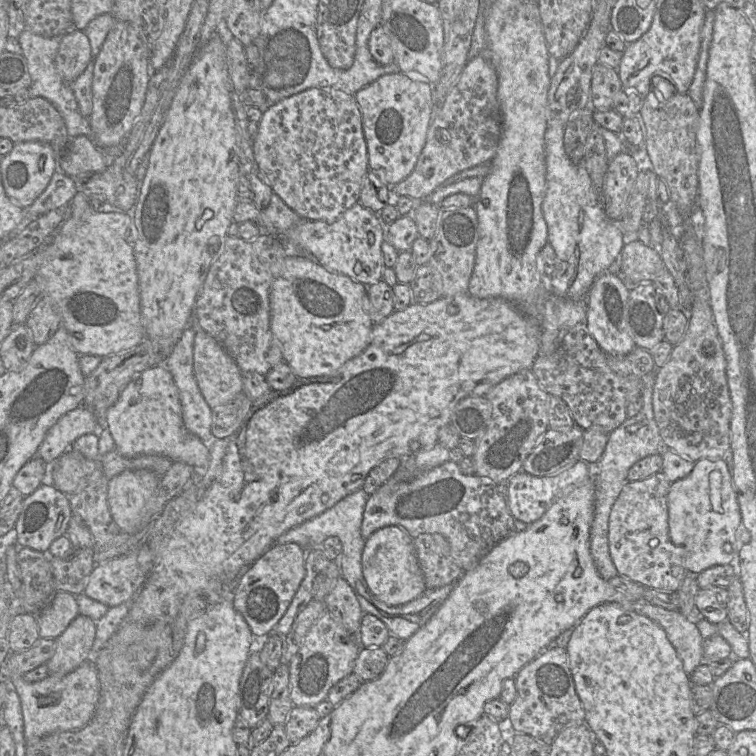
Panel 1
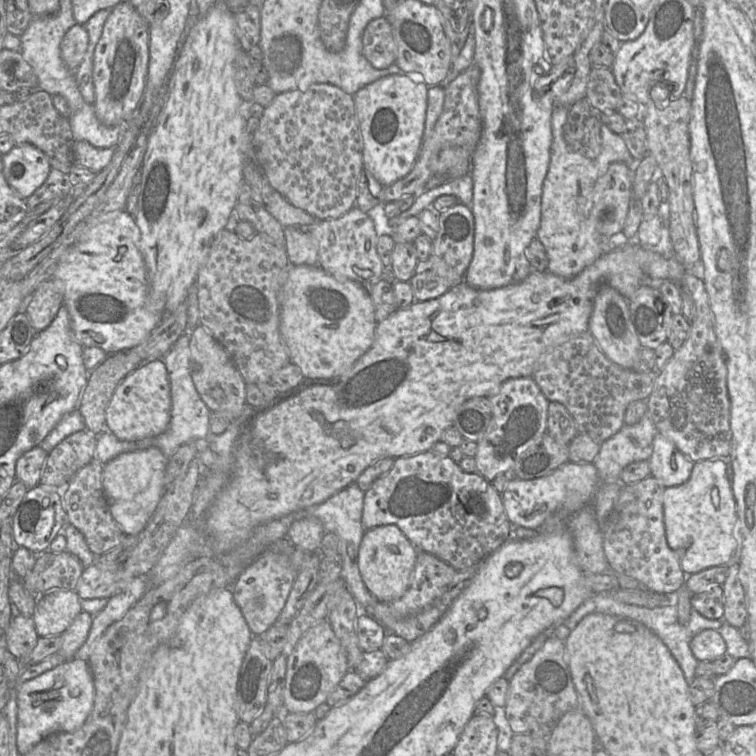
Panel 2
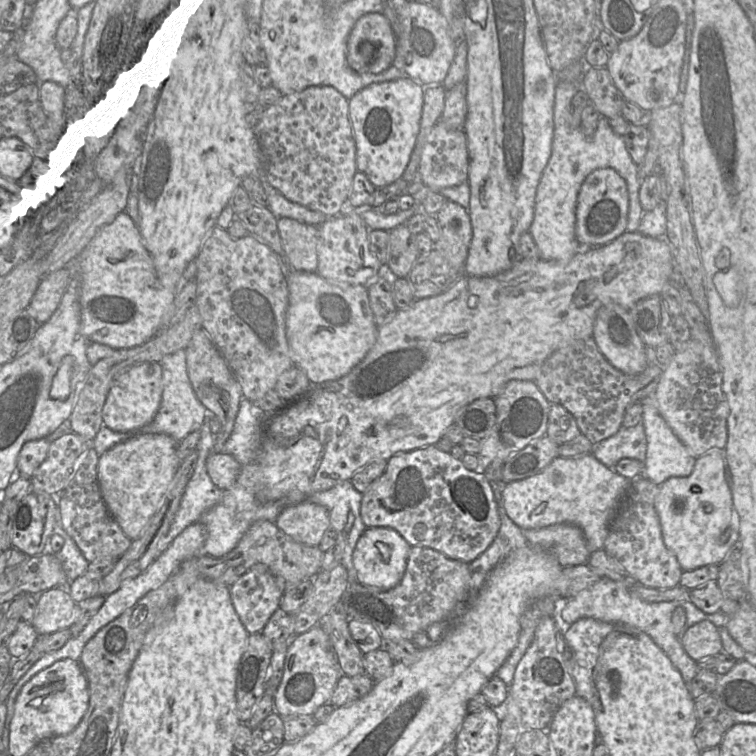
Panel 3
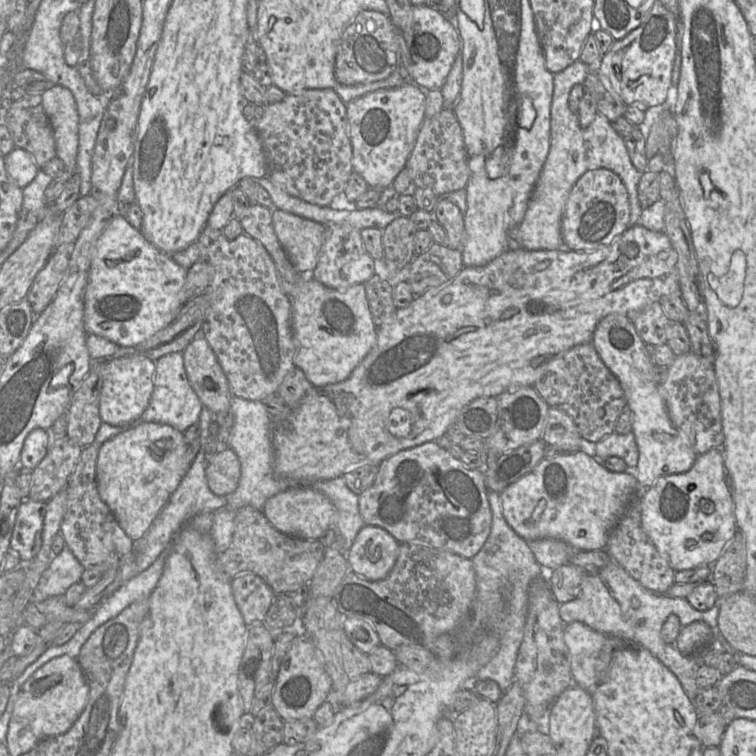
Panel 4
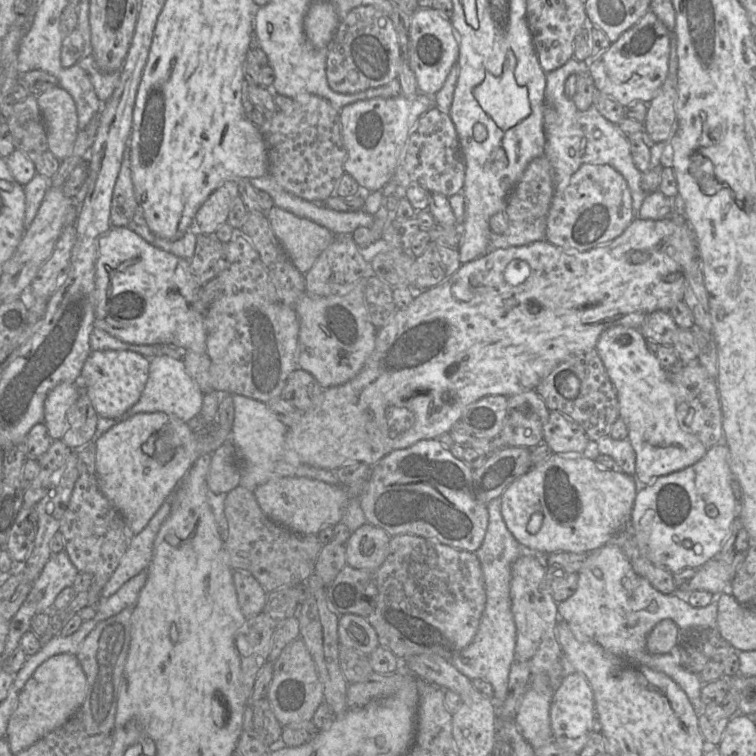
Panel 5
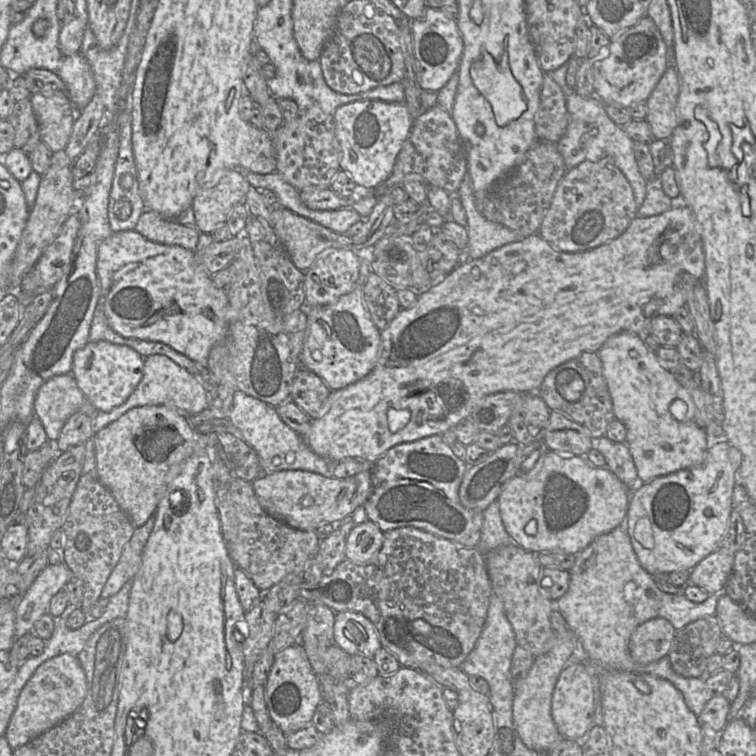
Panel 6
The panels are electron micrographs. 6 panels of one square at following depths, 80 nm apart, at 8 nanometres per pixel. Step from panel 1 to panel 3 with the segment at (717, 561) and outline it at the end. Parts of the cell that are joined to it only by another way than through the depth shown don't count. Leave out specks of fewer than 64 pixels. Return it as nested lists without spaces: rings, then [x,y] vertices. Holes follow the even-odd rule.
[[[713,450],[696,458],[689,476],[664,481],[654,506],[663,543],[675,555],[682,571],[720,565],[739,541],[739,517],[733,506],[730,472],[723,450]]]

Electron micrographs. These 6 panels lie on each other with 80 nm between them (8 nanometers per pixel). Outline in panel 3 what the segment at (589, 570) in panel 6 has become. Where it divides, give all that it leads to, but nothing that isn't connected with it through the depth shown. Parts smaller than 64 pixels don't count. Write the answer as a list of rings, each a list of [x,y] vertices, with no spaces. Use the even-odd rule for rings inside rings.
[[[601,578],[594,585],[581,591],[575,597],[569,598],[561,612],[562,620],[571,625],[582,618],[594,618],[606,623],[630,626],[646,633],[668,656],[688,686],[699,669],[697,662],[684,650],[680,637],[673,632],[671,618],[674,610],[677,607],[684,608],[686,612],[685,629],[703,620],[710,621],[719,629],[726,626],[729,616],[725,615],[721,610],[714,614],[706,614],[698,609],[689,599],[648,603],[636,596],[632,596],[630,594],[630,587],[621,582]]]

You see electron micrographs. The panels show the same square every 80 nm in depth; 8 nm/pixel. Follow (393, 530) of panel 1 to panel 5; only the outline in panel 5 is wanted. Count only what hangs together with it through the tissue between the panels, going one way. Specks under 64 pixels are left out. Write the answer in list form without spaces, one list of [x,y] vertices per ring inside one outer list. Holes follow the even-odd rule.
[[[368,522],[360,526],[346,542],[346,561],[357,569],[377,569],[389,552],[391,536]]]

